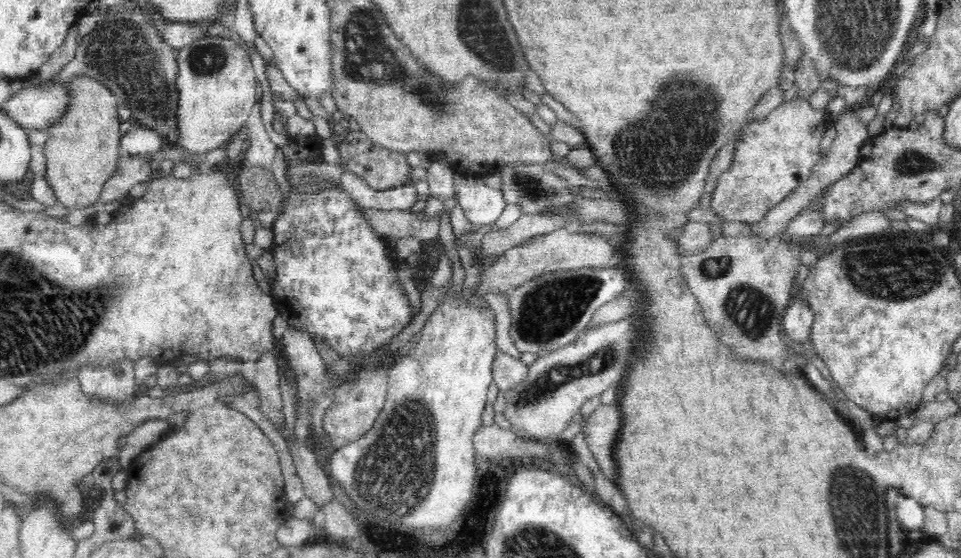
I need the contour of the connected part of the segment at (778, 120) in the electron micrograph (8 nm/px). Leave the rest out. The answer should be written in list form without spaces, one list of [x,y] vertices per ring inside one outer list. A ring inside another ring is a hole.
[[[784,101],[764,120],[754,121],[747,126],[742,142],[738,143],[734,153],[733,163],[719,176],[711,208],[716,215],[741,223],[762,220],[772,206],[776,206],[788,192],[792,192],[804,178],[808,178],[810,168],[820,158],[820,140],[829,124],[824,111],[812,110],[808,103]]]

